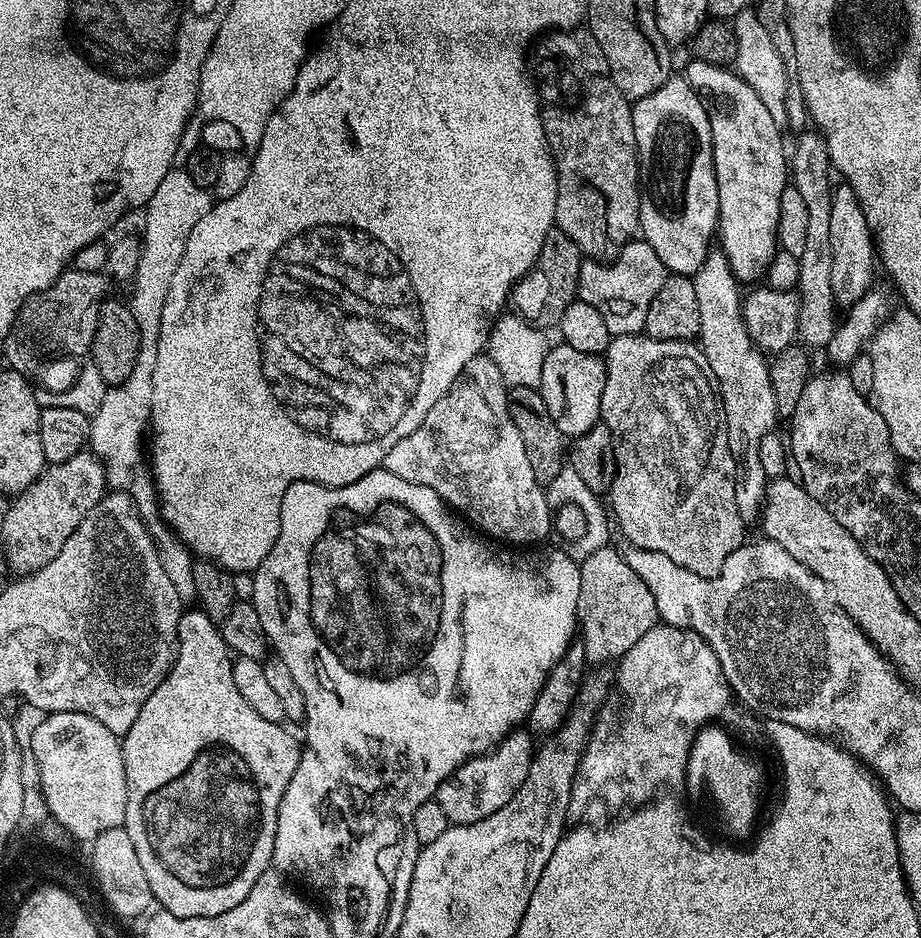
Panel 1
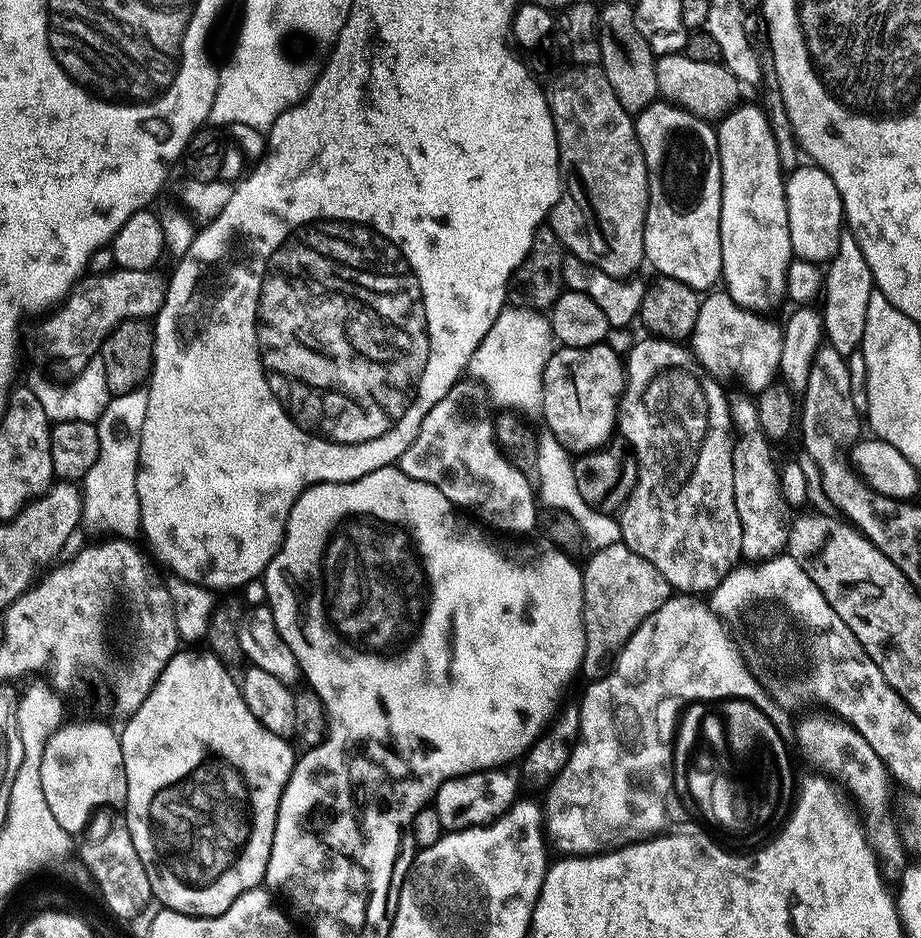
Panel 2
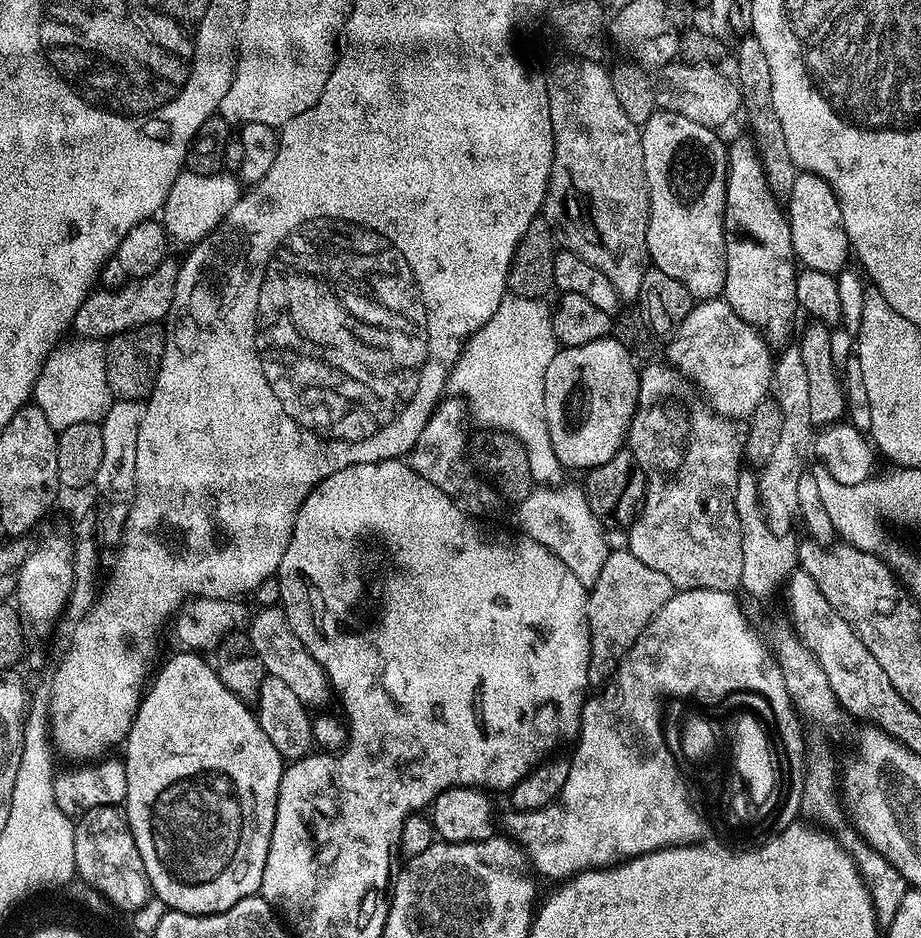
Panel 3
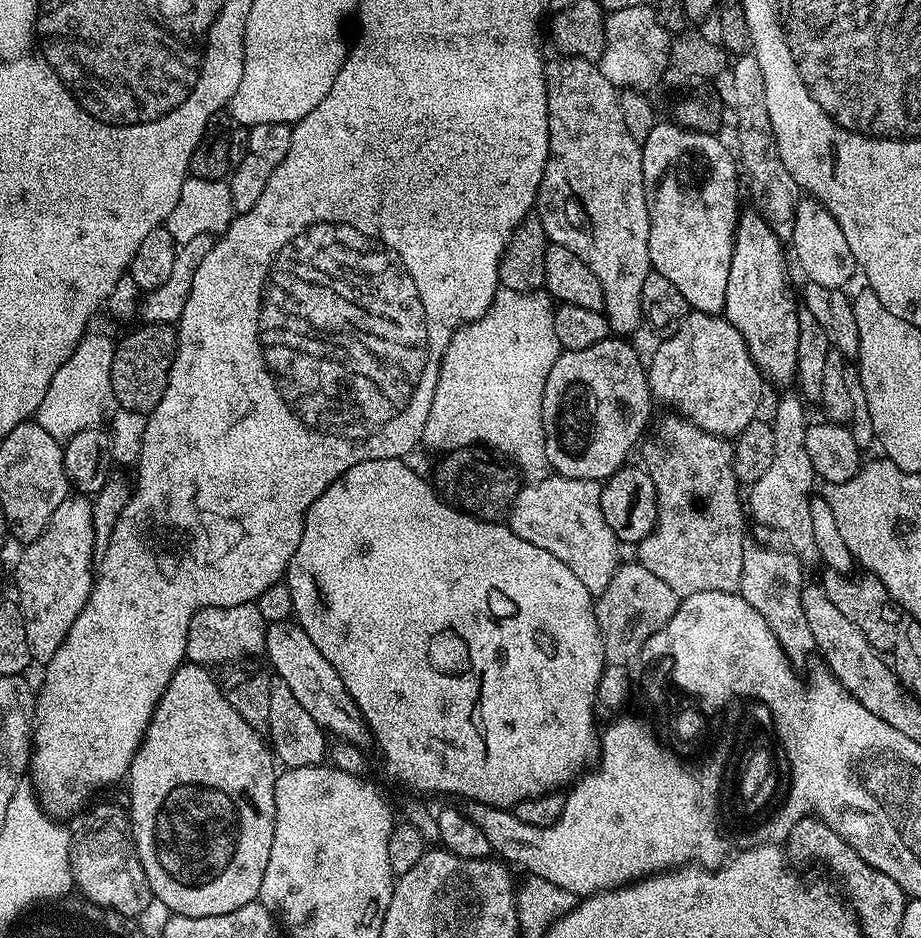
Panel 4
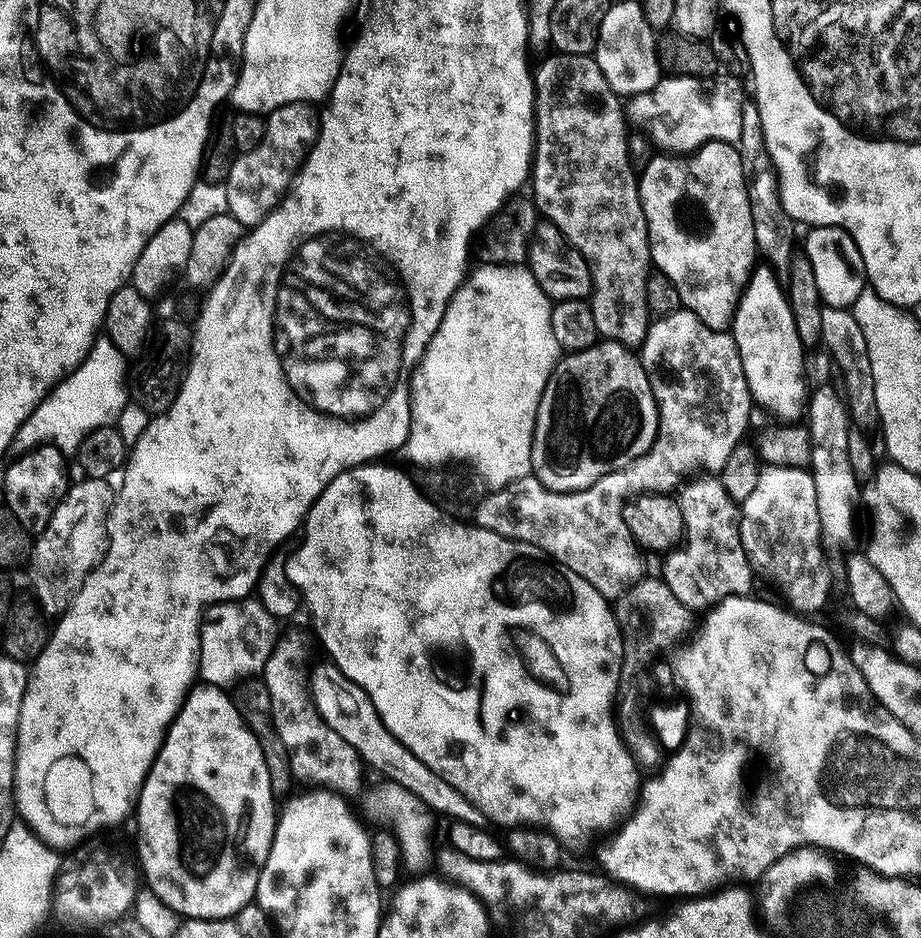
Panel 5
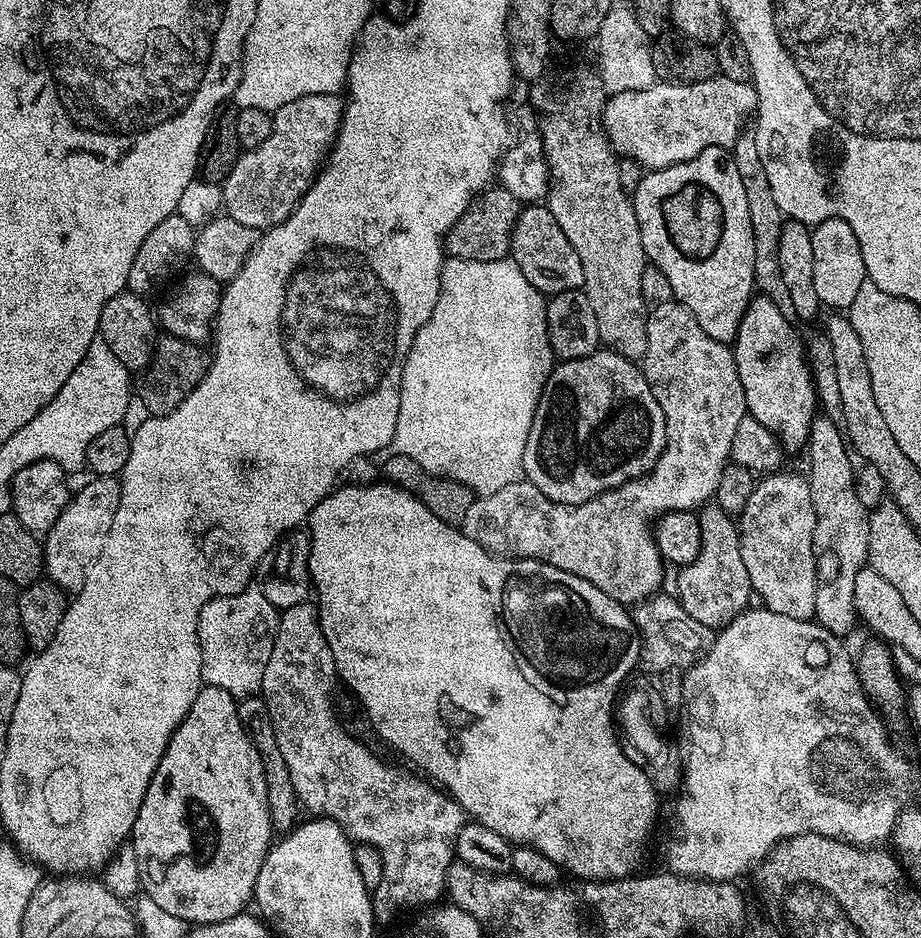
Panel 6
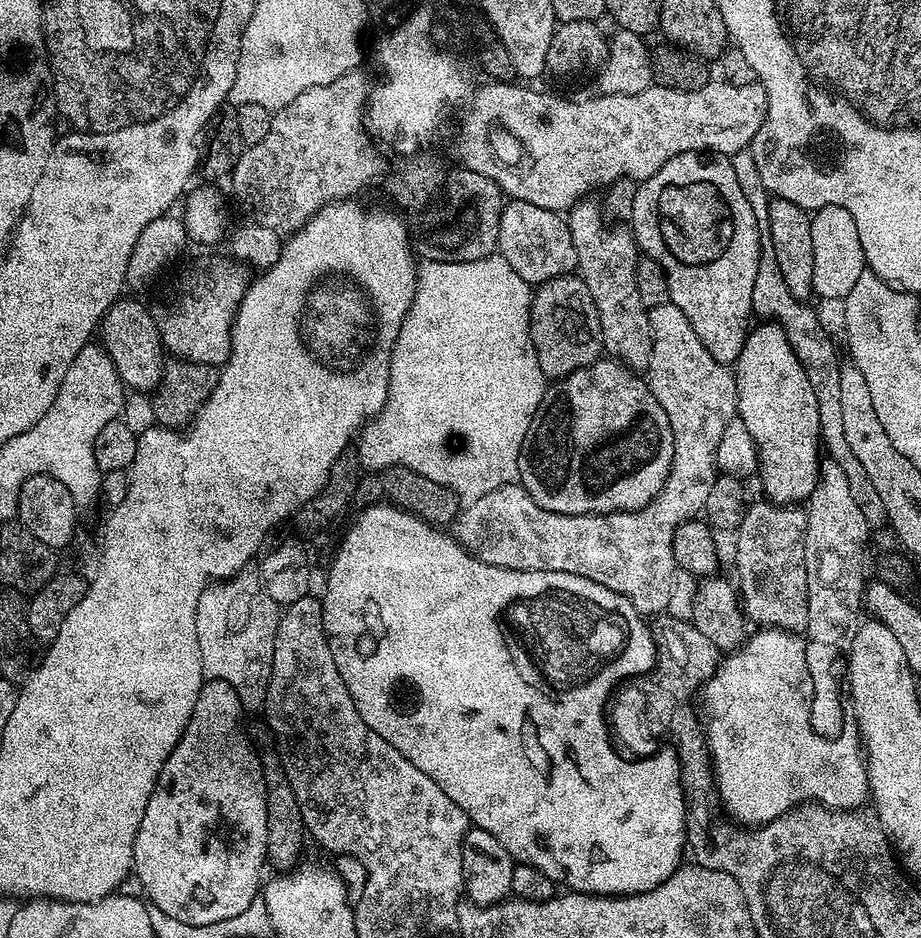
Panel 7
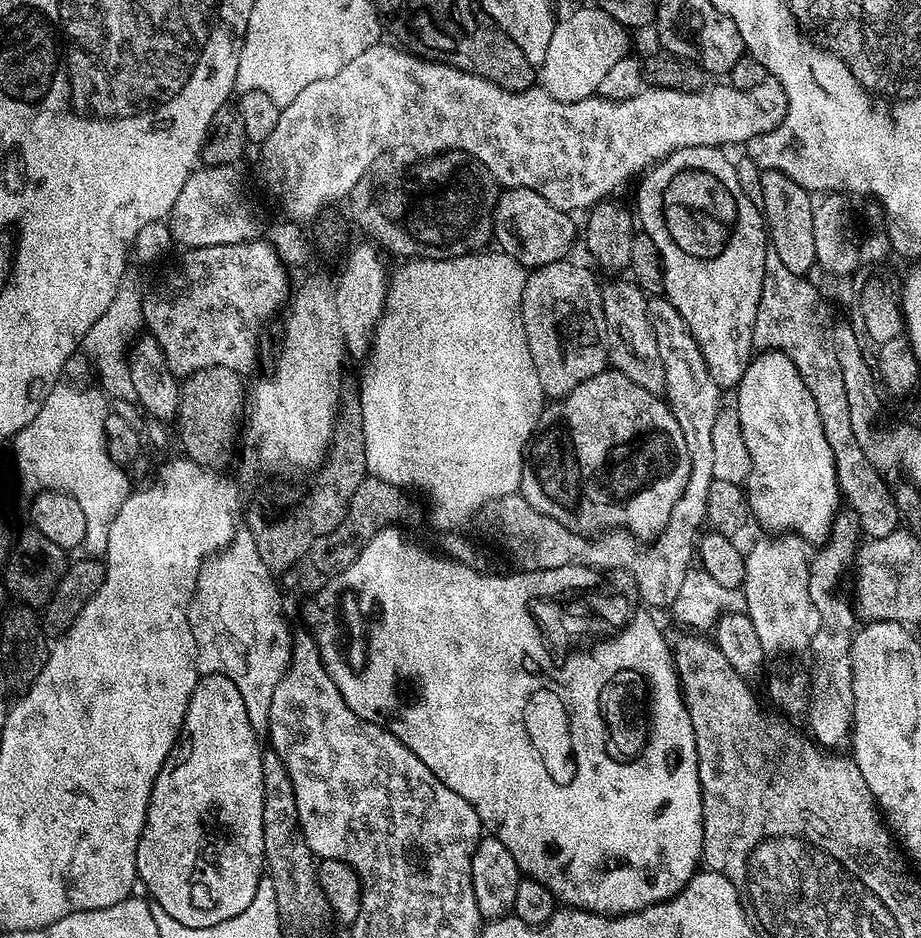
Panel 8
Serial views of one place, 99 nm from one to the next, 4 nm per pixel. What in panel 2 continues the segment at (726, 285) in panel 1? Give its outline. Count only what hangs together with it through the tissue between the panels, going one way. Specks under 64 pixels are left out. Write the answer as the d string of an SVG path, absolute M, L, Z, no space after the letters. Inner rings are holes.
M733 395L730 400L732 427L735 436L732 442L732 461L734 462L734 506L738 506L738 522L742 522L742 553L751 561L759 562L770 556L783 553L788 546L788 524L784 520L784 496L780 493L780 476L772 461L773 445L762 430L756 400L751 395Z

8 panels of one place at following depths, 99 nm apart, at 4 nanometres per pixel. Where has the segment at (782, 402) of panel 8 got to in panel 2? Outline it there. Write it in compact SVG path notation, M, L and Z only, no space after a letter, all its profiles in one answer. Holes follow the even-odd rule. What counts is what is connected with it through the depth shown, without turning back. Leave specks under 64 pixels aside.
M741 103L739 106L733 107L725 114L719 117L718 123L715 125L716 144L720 147L720 173L722 174L722 214L720 215L720 237L722 238L722 284L726 289L728 297L738 306L748 308L752 312L761 314L767 313L768 308L772 308L781 299L785 299L788 287L786 286L786 274L790 262L794 259L790 240L790 226L787 222L787 198L784 193L784 184L786 173L784 167L780 165L777 159L778 142L774 140L774 130L768 121L768 114L763 107L752 104Z

